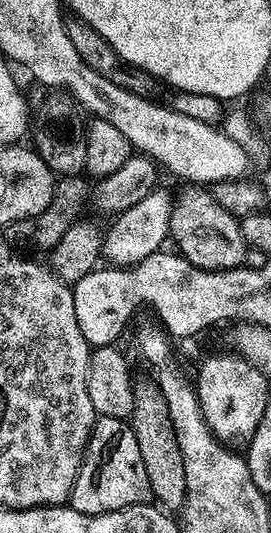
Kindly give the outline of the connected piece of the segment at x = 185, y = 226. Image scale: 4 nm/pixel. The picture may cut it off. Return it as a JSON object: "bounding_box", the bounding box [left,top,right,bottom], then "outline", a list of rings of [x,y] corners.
{"bounding_box":[169,188,247,270],"outline":[[[189,188],[182,198],[179,198],[171,212],[171,224],[169,225],[169,233],[171,242],[174,242],[176,249],[182,256],[197,266],[200,270],[233,270],[236,266],[242,265],[246,261],[247,247],[243,240],[243,232],[238,219],[232,218],[231,215],[223,208],[219,208],[219,204],[215,204],[212,193],[205,188]]]}

